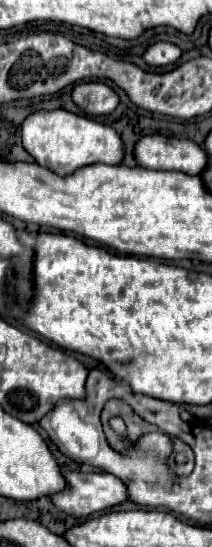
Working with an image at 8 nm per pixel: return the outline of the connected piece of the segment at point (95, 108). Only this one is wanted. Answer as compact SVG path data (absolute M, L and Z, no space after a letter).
M82 82L74 86L72 100L88 116L104 116L118 106L118 94L108 84L102 82Z

